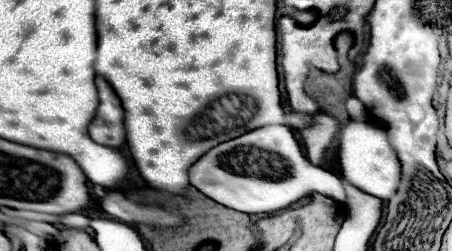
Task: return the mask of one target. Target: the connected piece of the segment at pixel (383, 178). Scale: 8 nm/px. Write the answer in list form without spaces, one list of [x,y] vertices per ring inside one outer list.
[[[349,120],[341,128],[341,138],[339,138],[339,174],[353,182],[359,190],[377,196],[381,200],[391,200],[391,196],[399,188],[399,176],[401,176],[401,164],[397,160],[397,154],[387,142],[385,130],[377,124],[371,122],[357,122]]]

